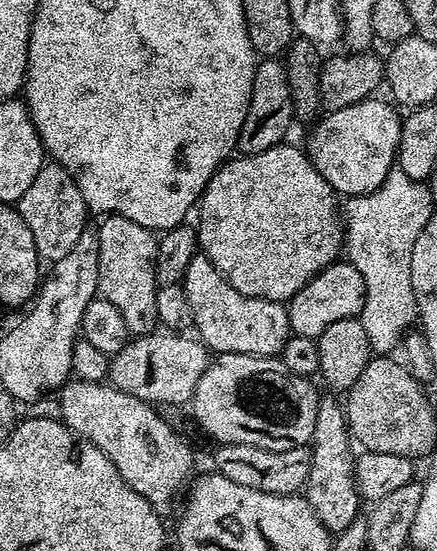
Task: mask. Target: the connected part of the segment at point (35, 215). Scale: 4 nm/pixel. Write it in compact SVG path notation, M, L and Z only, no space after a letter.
M46 163L33 184L16 204L17 211L33 234L35 249L46 261L58 260L76 245L88 220L85 199L72 175L57 163Z

